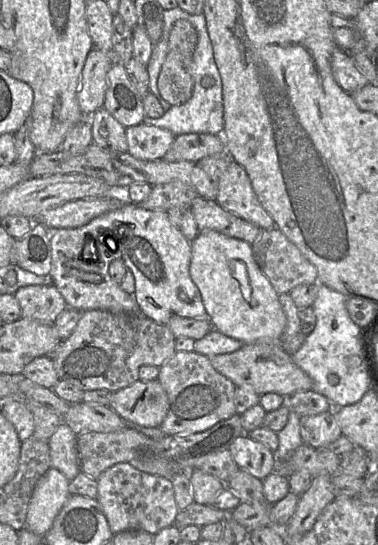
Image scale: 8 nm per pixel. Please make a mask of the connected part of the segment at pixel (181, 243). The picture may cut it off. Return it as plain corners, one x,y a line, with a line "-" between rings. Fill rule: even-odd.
128,201
119,208
116,208
94,218
84,226
78,228
59,228
50,231
50,245
52,250
52,269
50,272
50,277
53,284
57,287
59,292
64,297
68,307
83,312
94,309
103,309
122,314
139,313
140,308
140,311
145,316
161,325
168,325
168,322
173,315
178,315
185,318
209,319
204,303
202,301
201,292
190,276
190,263
192,254
191,242
188,241
186,237
170,222
167,212
147,210
137,204
-
118,259
122,260
127,268
134,274
136,286
134,295
125,292
121,288
121,286
114,282
110,277
109,266
113,261

